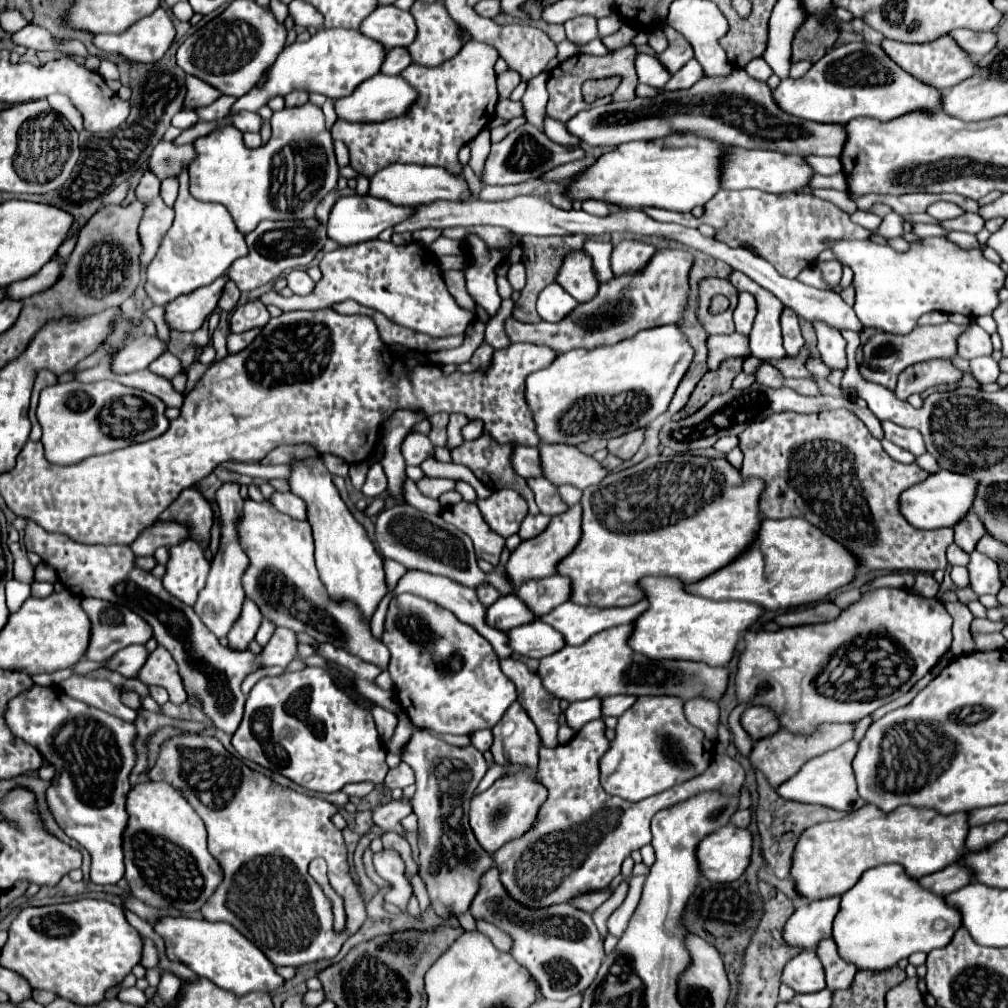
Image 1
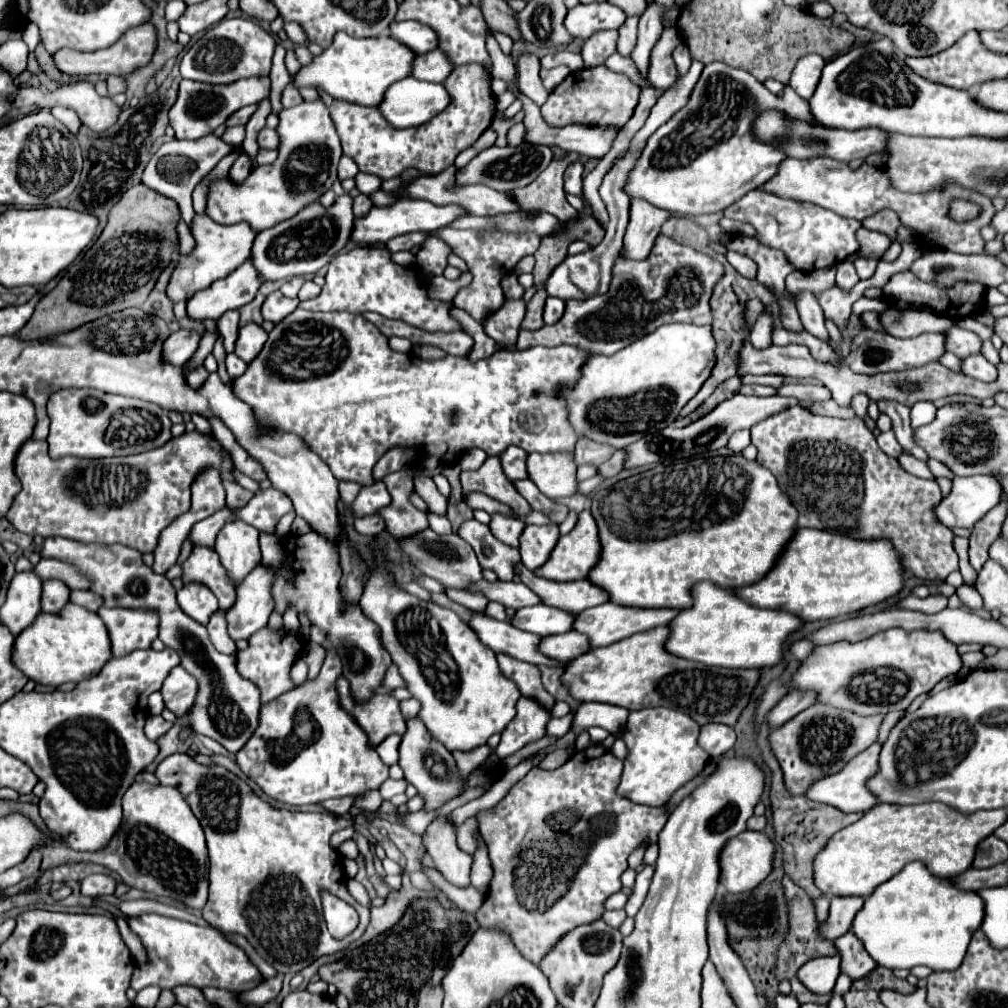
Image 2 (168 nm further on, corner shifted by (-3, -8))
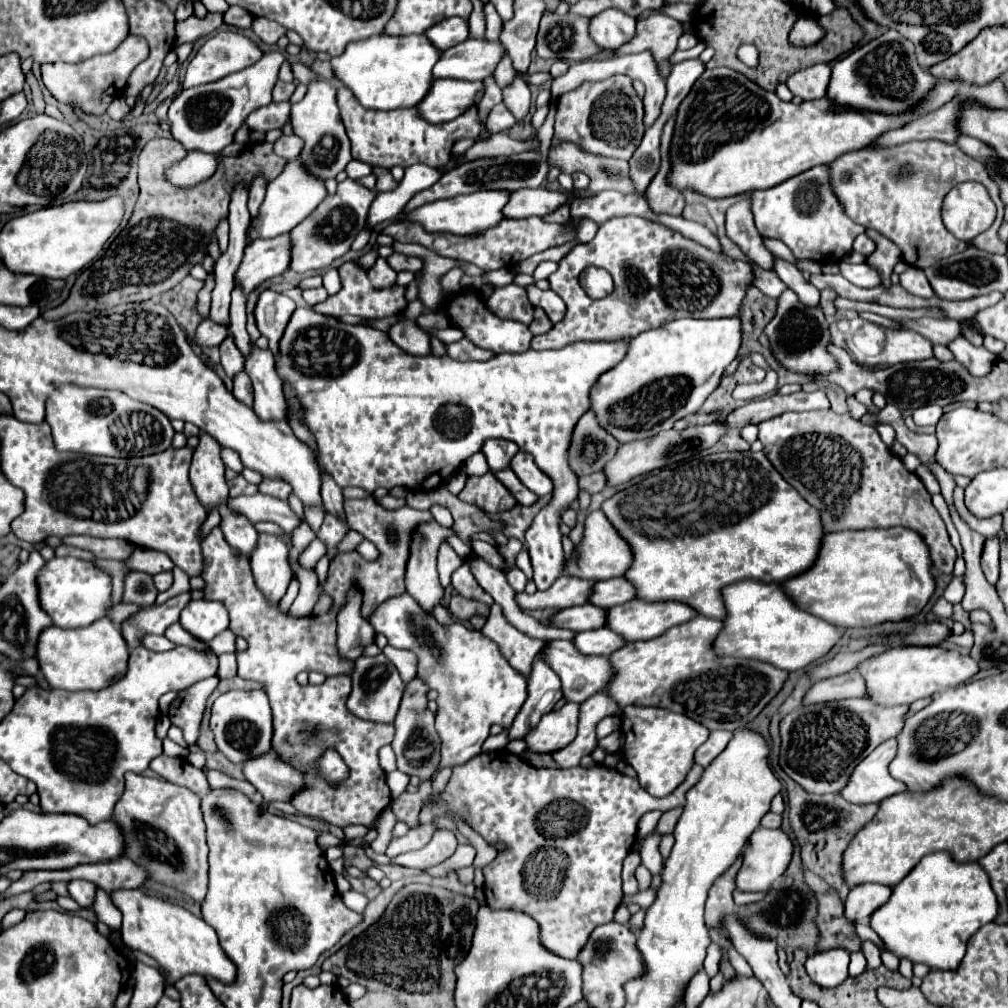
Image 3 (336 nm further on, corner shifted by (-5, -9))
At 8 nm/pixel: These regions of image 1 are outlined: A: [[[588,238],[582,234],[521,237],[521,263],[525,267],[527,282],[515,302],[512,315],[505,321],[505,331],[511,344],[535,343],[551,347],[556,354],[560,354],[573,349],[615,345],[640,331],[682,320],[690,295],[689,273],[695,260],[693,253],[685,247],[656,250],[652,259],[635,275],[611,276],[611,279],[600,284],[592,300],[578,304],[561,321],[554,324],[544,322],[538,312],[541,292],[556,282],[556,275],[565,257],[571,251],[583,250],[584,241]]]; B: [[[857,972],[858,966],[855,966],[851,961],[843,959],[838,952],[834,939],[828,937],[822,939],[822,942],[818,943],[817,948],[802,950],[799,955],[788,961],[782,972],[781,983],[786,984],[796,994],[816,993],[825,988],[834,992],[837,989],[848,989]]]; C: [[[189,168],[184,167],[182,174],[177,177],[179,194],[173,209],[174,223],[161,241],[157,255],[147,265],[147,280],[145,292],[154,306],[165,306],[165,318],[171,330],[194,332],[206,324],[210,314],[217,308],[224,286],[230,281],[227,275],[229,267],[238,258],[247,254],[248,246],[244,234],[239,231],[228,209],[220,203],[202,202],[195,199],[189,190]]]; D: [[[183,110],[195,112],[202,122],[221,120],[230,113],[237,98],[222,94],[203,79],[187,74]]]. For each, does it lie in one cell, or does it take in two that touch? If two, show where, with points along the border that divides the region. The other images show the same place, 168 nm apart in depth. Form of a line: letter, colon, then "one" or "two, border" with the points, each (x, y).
A: two, border (510, 316), (523, 322), (532, 323), (539, 322), (541, 319)
B: two, border (815, 948), (814, 950), (823, 967), (824, 980), (827, 987)
C: two, border (226, 274), (224, 273), (195, 290), (180, 294), (164, 305)
D: two, border (222, 94), (209, 105), (200, 107), (196, 112)

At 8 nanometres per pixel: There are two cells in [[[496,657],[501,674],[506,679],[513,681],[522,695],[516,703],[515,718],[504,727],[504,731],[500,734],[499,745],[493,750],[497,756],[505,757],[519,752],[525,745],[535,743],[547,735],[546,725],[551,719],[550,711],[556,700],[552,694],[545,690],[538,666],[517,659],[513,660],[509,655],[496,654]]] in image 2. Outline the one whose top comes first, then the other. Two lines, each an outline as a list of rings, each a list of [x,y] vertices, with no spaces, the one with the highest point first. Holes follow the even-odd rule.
[[[496,654],[496,657],[501,674],[517,685],[522,697],[537,701],[547,712],[553,709],[555,697],[545,690],[538,666],[513,660],[509,655]]]
[[[521,697],[516,703],[516,715],[500,734],[500,742],[494,753],[497,756],[511,756],[525,745],[535,743],[547,735],[546,725],[550,712],[528,697]]]

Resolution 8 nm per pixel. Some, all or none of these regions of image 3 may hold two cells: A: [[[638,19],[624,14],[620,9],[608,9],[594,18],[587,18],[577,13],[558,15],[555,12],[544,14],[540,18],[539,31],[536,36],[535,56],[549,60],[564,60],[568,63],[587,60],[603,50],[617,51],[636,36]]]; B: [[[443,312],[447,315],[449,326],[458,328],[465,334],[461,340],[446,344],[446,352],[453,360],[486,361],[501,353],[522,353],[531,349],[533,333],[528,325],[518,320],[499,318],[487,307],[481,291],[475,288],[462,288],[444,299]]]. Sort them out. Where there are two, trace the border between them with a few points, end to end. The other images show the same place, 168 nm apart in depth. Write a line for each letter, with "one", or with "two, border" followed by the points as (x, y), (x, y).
A: two, border (590, 18), (588, 25), (589, 36), (604, 49)
B: two, border (464, 338), (479, 347), (491, 349), (496, 353)

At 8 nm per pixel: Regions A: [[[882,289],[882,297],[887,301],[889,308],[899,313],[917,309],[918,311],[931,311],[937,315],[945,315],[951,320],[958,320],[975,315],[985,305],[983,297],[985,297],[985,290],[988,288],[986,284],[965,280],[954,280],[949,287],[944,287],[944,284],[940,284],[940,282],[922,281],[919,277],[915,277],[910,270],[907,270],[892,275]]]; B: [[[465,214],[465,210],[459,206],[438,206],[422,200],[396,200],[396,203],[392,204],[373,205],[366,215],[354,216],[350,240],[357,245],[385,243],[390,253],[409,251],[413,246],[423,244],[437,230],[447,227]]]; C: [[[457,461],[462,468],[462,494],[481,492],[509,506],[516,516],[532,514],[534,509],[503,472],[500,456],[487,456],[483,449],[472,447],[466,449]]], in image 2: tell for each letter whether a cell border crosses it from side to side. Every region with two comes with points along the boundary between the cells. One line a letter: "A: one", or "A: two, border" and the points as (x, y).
A: one
B: two, border (432, 233), (426, 230), (413, 231), (395, 236), (385, 243)
C: two, border (487, 456), (477, 468), (462, 470)

